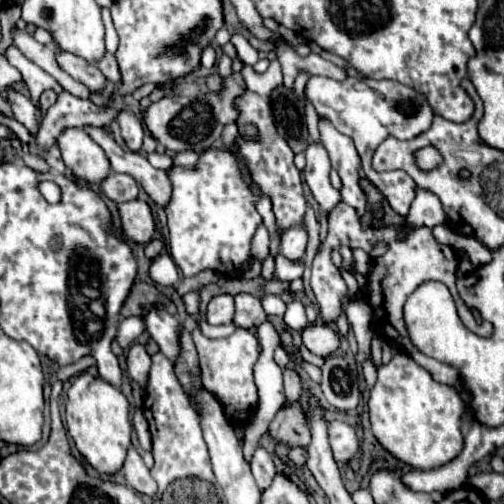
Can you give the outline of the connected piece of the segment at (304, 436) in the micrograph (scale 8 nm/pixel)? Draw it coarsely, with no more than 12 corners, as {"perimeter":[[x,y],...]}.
{"perimeter":[[298,404],[282,408],[270,422],[276,444],[306,448],[310,428]]}

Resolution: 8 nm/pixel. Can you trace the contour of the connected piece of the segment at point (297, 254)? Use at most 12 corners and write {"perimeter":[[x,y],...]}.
{"perimeter":[[306,226],[282,232],[282,254],[290,260],[304,256]]}

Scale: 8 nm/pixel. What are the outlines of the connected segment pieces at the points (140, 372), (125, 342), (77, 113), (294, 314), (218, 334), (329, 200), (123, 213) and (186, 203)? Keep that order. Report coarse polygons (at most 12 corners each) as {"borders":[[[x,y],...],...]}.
{"borders":[[[142,344],[128,348],[130,378],[146,386],[150,356]],[[140,316],[118,324],[116,340],[128,348],[144,332]],[[62,92],[40,124],[36,148],[48,150],[74,126],[108,126],[116,108]],[[290,302],[284,312],[288,330],[308,326],[306,312],[300,302]],[[200,322],[206,338],[224,338],[234,332],[234,324],[210,326]],[[310,142],[304,178],[322,212],[340,202],[330,184],[330,160]],[[142,200],[118,204],[126,240],[148,244],[154,236],[150,206]],[[234,150],[166,170],[170,256],[238,276],[260,194]]]}

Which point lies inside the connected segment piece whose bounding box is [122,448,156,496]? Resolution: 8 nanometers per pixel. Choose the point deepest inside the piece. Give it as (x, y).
(138, 477)

